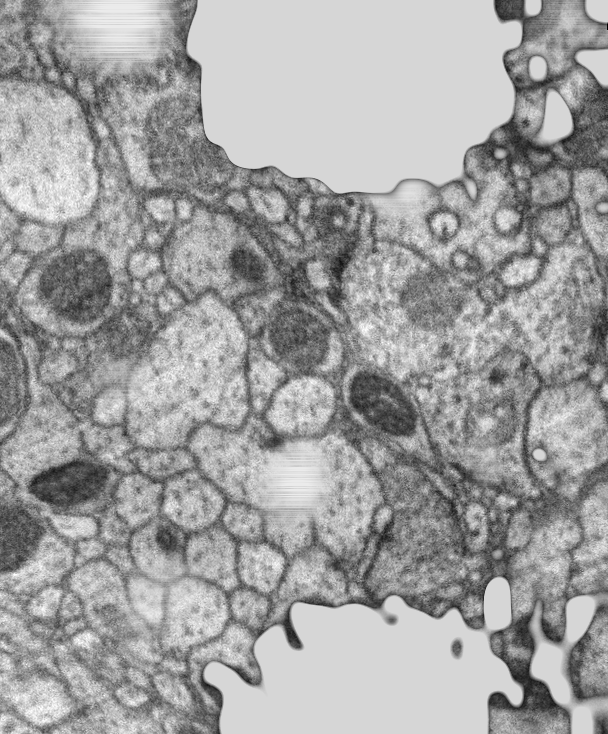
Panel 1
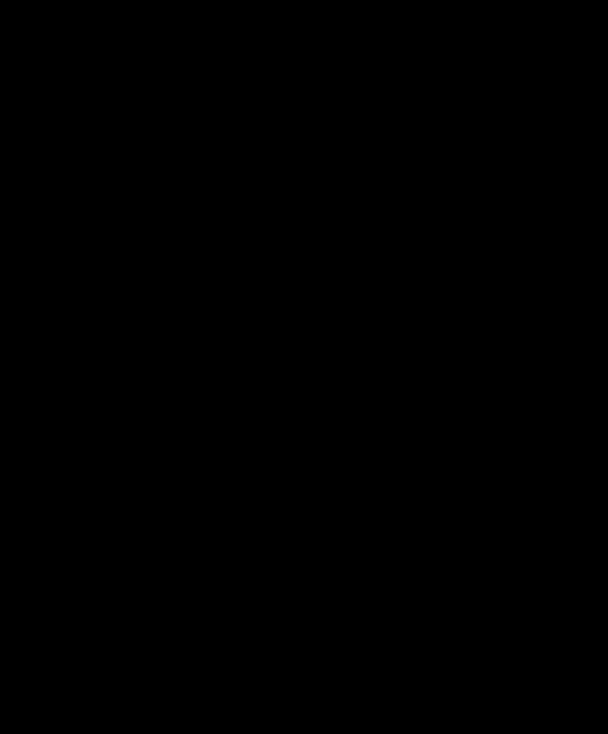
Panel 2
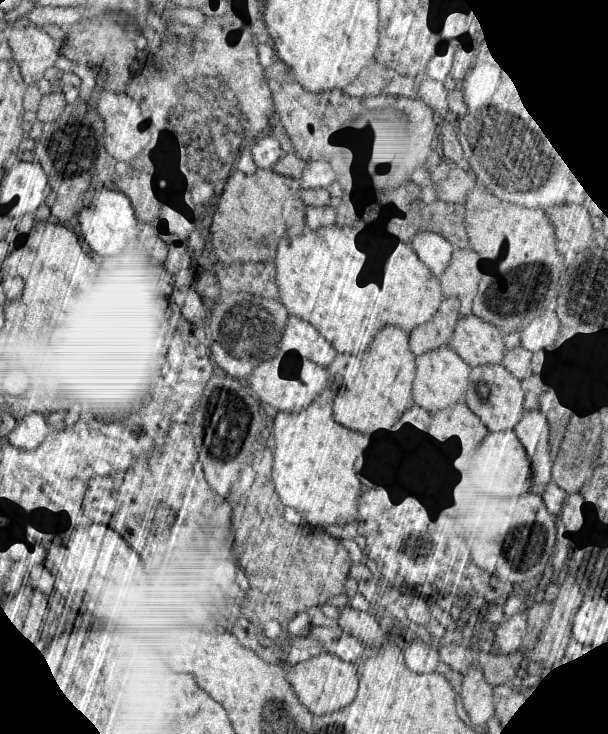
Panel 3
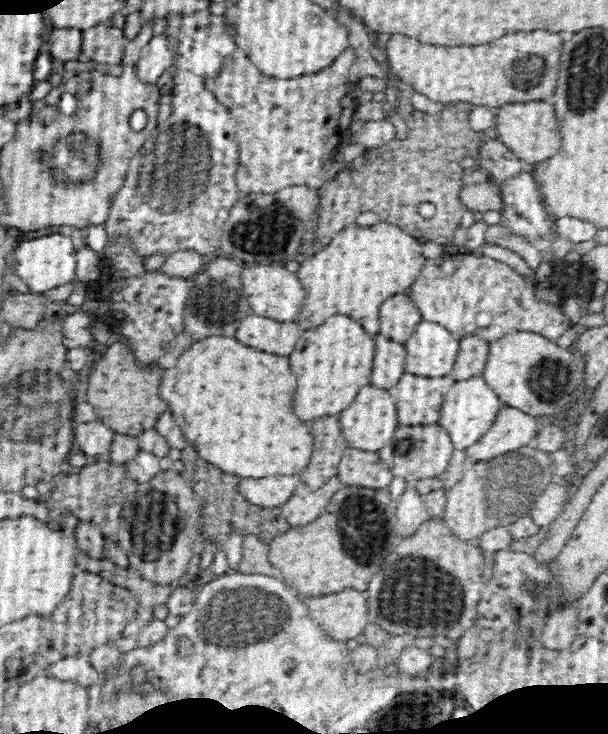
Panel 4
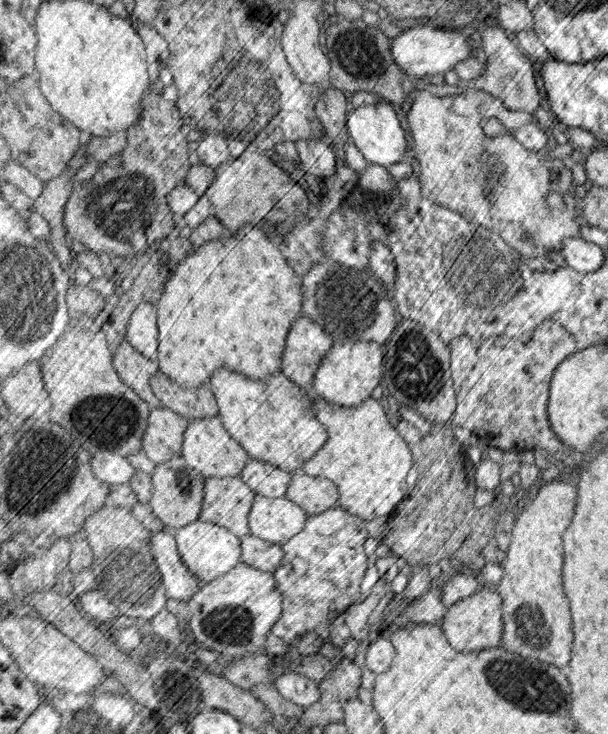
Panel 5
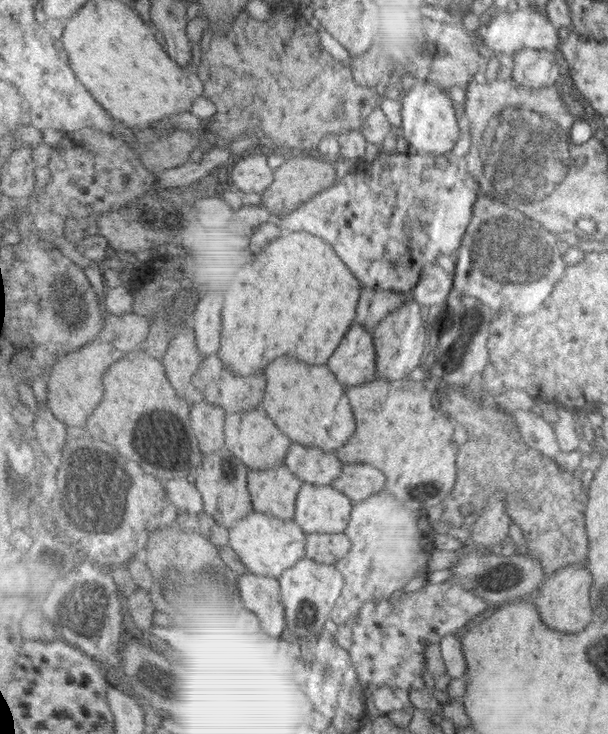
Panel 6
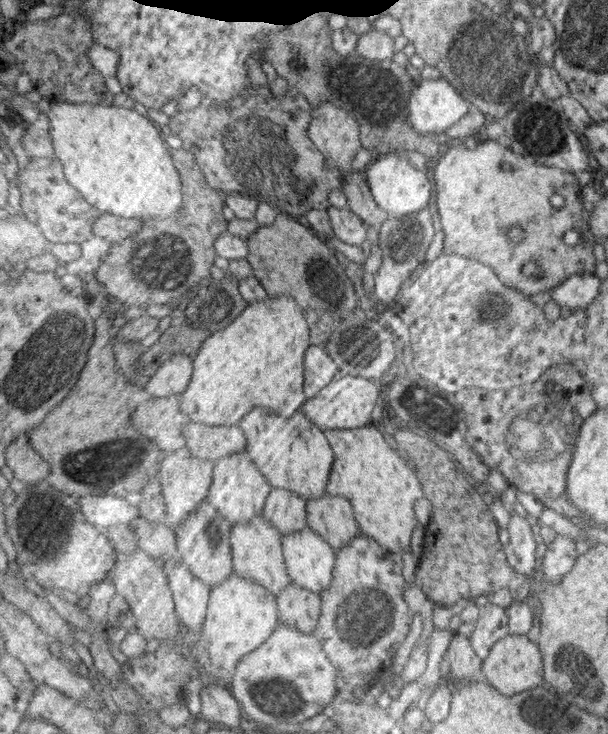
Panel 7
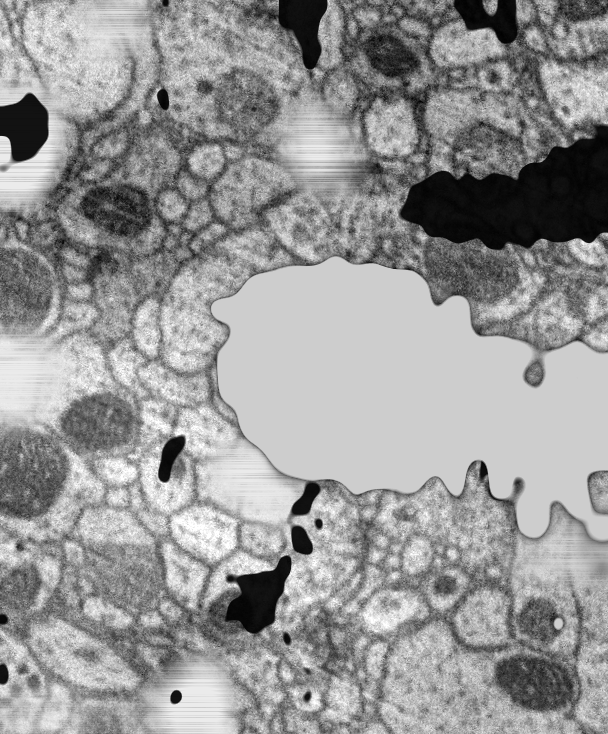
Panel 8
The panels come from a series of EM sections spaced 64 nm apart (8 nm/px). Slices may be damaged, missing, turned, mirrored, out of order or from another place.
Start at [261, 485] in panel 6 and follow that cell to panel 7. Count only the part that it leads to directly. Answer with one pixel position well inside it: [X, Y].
[258, 550]

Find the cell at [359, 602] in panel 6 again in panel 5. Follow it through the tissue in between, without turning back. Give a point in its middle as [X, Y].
[326, 568]

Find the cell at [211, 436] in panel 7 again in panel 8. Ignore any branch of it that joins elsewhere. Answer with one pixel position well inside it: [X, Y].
[165, 383]

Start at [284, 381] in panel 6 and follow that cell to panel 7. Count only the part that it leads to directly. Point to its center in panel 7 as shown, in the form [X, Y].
[298, 452]

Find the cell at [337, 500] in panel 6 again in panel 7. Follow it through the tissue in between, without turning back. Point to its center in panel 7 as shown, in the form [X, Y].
[310, 560]

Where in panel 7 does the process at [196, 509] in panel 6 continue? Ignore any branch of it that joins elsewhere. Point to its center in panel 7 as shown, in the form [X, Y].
[104, 511]

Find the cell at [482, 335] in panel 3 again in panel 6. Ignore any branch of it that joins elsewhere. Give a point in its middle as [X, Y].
[210, 423]

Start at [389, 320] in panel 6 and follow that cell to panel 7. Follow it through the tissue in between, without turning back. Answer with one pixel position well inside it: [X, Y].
[348, 404]

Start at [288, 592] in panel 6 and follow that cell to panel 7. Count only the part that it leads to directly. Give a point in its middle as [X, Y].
[286, 683]

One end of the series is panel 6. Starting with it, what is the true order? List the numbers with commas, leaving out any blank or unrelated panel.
6, 8, 4, 5, 3, 1, 7

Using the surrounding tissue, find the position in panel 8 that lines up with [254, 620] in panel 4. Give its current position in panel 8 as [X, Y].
[13, 306]

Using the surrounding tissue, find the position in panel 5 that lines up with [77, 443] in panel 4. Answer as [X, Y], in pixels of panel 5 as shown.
[208, 134]

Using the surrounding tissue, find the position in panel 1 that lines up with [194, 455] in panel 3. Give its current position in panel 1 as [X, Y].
[421, 405]

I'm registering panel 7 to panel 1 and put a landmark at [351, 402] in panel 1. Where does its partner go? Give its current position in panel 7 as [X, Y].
[392, 401]

